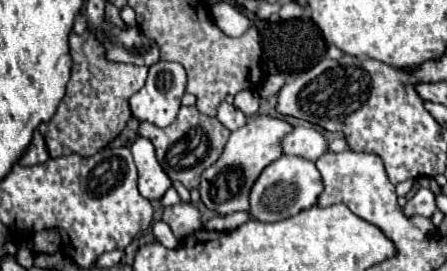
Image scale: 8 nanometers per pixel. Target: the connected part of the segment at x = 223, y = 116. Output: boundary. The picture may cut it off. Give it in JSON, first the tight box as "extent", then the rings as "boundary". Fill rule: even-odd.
{"extent":[216,101,246,131],"boundary":[[[226,101],[220,103],[216,117],[218,117],[218,121],[220,121],[224,127],[228,127],[230,131],[236,131],[238,127],[242,127],[242,125],[246,123],[246,115],[244,115],[240,109],[236,109],[234,105],[226,103]]]}

